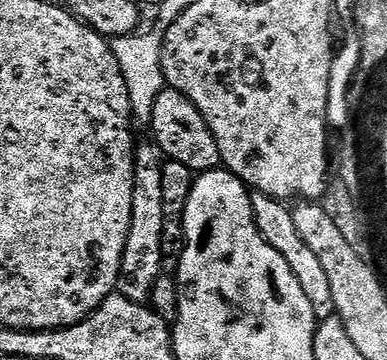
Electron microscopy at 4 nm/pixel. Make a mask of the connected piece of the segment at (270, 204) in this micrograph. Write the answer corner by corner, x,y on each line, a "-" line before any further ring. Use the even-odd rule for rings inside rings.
251,192
250,202
256,227
262,232
262,237
270,244
272,251
280,251
284,263
292,267
292,275
296,275
296,280
300,283
300,291
304,291
308,303
312,303
312,311
319,321
327,321
328,318
335,316
328,275
320,263
320,258
308,248
308,243
304,243
304,239
300,239
300,234
296,231
293,208
285,201
278,201
274,197
256,192

